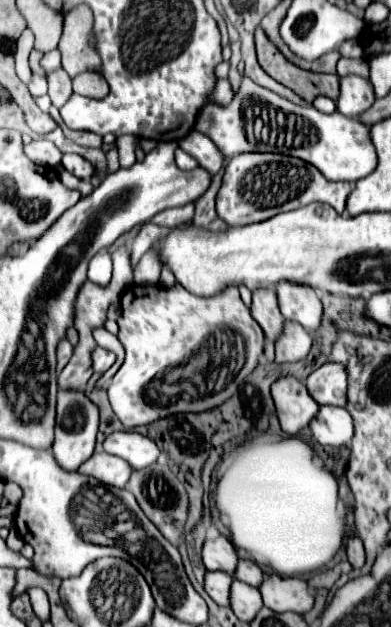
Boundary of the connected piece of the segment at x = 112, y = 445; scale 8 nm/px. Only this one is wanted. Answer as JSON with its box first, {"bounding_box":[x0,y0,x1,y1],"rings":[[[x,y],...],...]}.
{"bounding_box":[104,431,160,469],"rings":[[[120,431],[108,435],[104,441],[104,451],[126,459],[132,469],[146,469],[160,457],[158,445],[136,431]]]}

